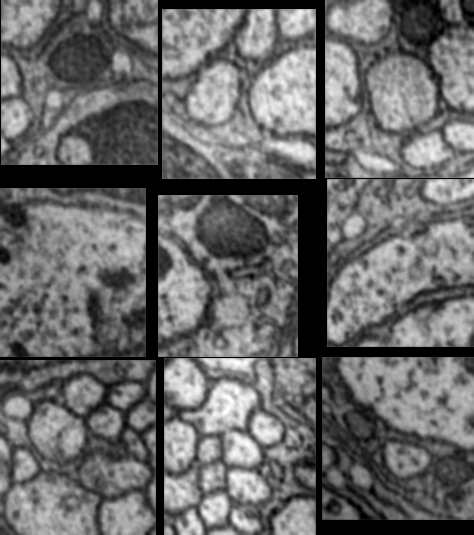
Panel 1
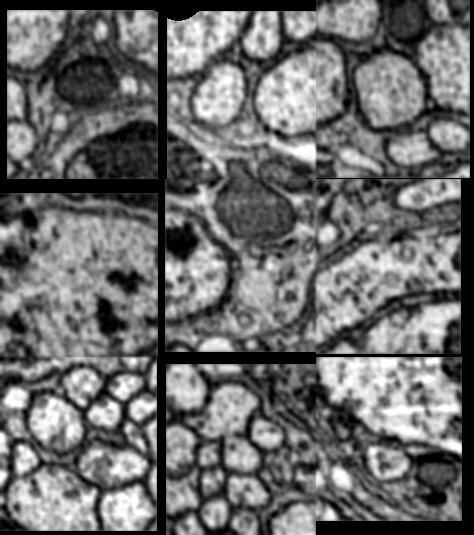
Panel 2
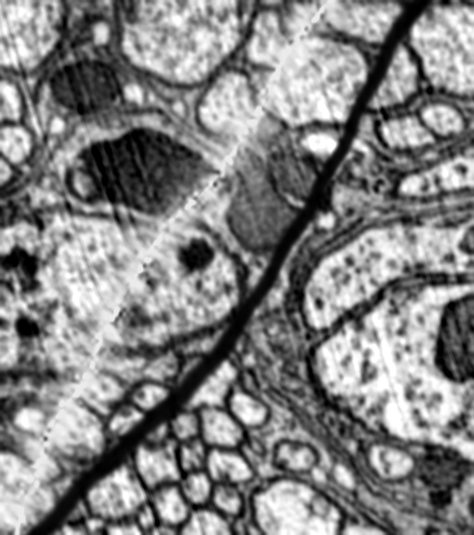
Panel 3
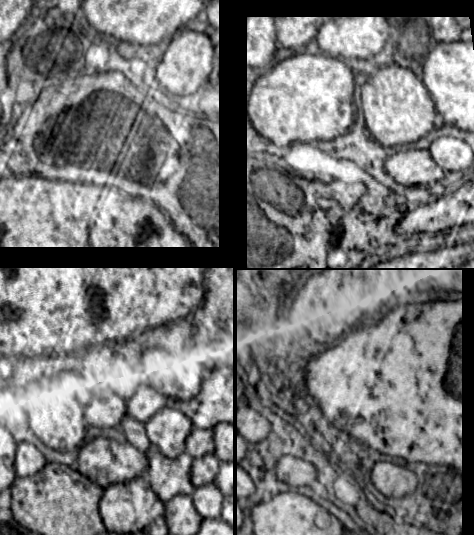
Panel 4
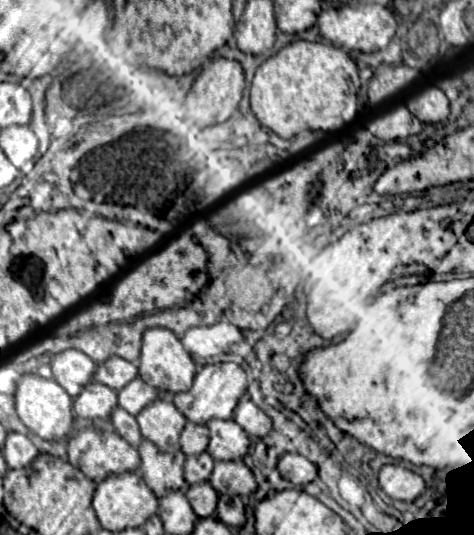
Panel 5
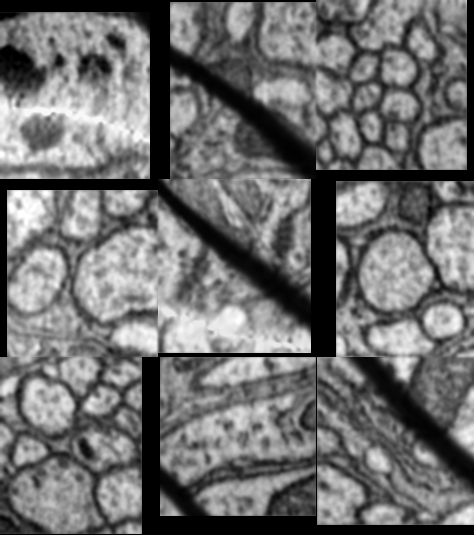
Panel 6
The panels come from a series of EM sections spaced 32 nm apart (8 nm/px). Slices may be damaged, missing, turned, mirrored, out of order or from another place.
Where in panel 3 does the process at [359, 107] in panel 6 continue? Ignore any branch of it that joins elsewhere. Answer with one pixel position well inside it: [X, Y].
[191, 457]

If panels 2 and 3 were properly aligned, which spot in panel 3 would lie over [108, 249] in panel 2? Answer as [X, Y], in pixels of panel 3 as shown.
[125, 256]

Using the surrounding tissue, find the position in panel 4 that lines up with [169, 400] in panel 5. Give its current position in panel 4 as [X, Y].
[176, 406]

